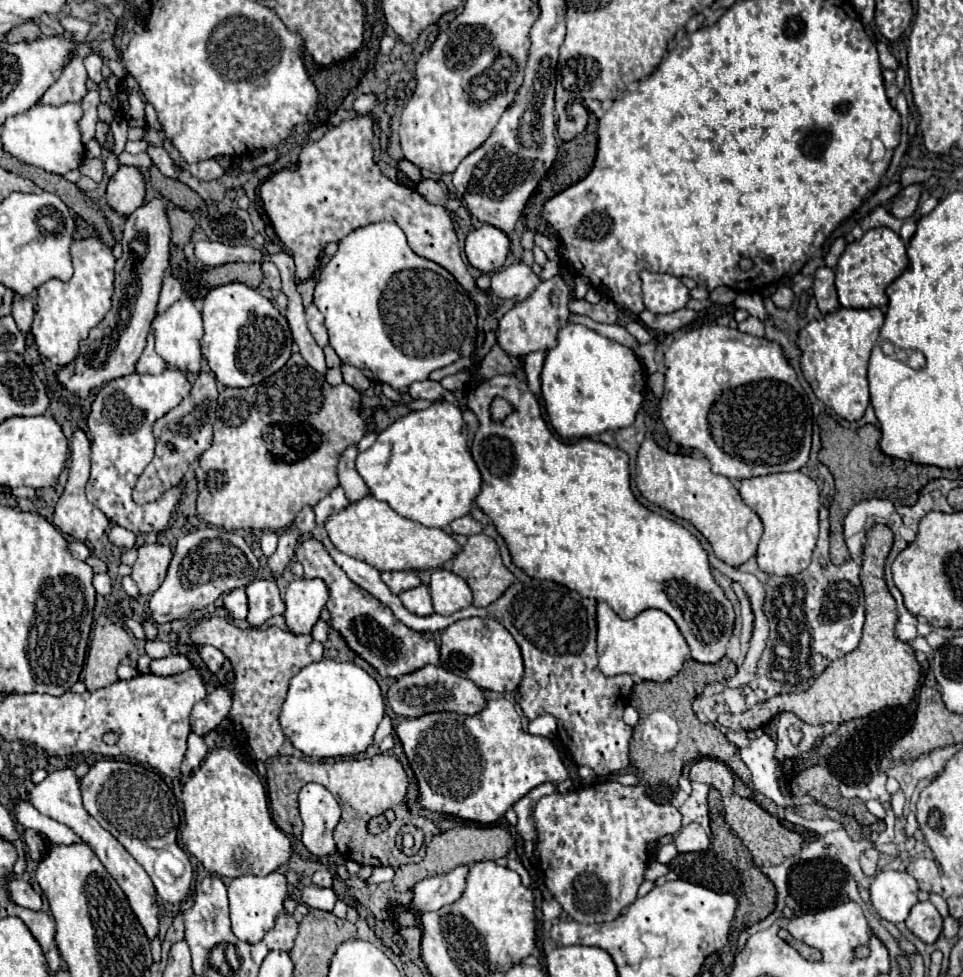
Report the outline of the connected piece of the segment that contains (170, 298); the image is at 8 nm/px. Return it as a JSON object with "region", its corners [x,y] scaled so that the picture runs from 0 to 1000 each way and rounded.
{"region":[[[172,282],[168,297],[166,297],[166,307],[164,307],[164,321],[172,319],[185,305],[189,303],[189,293],[181,282]]]}

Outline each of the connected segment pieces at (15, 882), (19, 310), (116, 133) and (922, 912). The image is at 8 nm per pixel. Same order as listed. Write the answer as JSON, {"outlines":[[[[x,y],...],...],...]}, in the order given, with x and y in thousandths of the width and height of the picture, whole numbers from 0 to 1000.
{"outlines":[[[[10,899],[8,905],[6,905],[6,911],[10,915],[10,919],[25,927],[25,929],[31,929],[31,931],[42,931],[44,927],[44,919],[42,915],[31,907],[31,903],[23,901],[23,899]]],[[[15,303],[12,309],[12,323],[19,332],[19,336],[27,342],[33,336],[33,328],[35,328],[35,311],[31,305],[23,305],[23,303]]],[[[123,120],[114,127],[114,130],[118,141],[116,155],[118,158],[124,159],[130,153],[134,129],[128,120]]],[[[953,923],[941,942],[945,954],[949,954],[957,964],[970,966],[978,956],[978,938],[966,923]]]]}

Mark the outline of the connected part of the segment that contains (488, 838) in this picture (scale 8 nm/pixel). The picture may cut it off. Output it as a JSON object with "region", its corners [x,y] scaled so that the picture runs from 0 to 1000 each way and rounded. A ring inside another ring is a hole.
{"region":[[[476,845],[469,850],[463,850],[457,856],[451,856],[447,864],[442,864],[442,874],[434,884],[422,884],[411,890],[409,897],[409,909],[411,913],[424,913],[428,907],[444,897],[455,897],[455,895],[465,895],[474,886],[488,886],[492,882],[501,880],[517,880],[528,876],[532,868],[532,856],[525,847],[521,845]]]}

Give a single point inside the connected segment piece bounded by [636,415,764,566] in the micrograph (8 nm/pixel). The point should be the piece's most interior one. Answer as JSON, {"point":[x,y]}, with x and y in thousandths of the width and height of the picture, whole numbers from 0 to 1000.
{"point":[711,497]}

